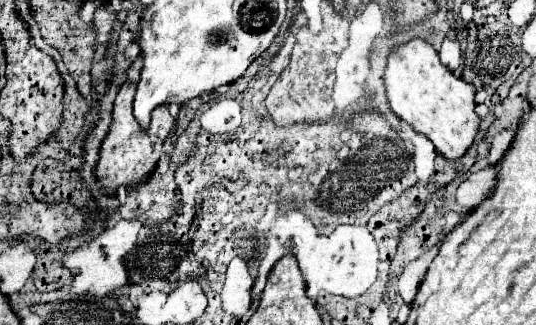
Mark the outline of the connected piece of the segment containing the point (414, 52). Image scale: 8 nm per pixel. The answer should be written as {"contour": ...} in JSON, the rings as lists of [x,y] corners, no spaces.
{"contour":[[[414,38],[394,48],[386,66],[386,88],[394,114],[416,132],[430,138],[438,154],[448,160],[456,160],[462,158],[472,146],[480,126],[480,116],[474,112],[476,88],[462,78],[456,78],[446,66],[442,66],[438,52],[428,42]]]}

